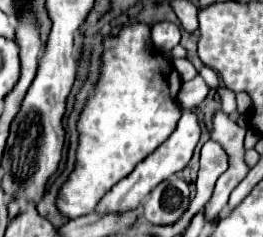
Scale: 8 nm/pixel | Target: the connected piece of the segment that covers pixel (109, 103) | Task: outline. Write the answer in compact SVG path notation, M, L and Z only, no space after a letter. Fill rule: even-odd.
M131 23L123 27L117 37L111 37L103 43L105 55L103 55L101 79L79 119L81 135L79 135L79 149L77 149L77 165L75 165L75 171L65 181L65 185L61 187L57 197L59 211L71 219L93 213L99 199L115 183L127 177L135 169L135 165L141 163L151 151L155 151L177 127L177 121L181 117L181 107L175 101L175 97L181 89L181 79L169 61L165 61L159 53L153 53L149 49L147 45L149 37L151 37L151 27L143 23Z

